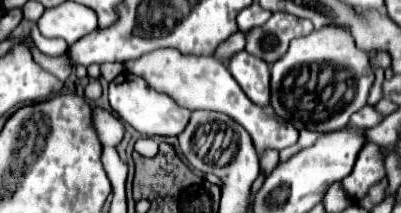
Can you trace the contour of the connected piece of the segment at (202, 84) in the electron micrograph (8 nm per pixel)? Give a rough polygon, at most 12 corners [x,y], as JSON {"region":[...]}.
{"region":[[156,50],[124,68],[188,110],[232,116],[260,152],[298,142],[214,56]]}

